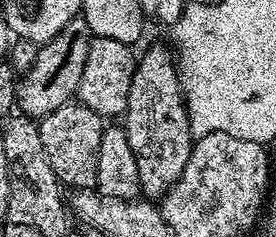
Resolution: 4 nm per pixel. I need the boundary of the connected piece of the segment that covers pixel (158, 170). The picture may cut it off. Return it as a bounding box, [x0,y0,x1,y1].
[124,43,196,201]

